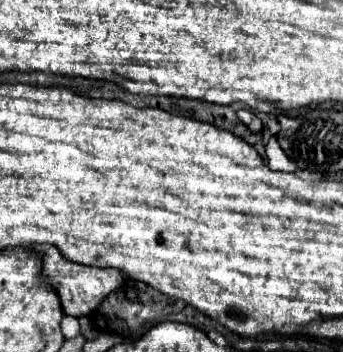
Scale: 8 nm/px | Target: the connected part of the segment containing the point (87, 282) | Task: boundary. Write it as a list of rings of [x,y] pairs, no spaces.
[[[45,246],[43,248],[43,274],[51,282],[51,286],[57,290],[61,298],[63,312],[69,316],[87,316],[91,314],[113,290],[123,286],[125,276],[117,268],[95,268],[95,266],[85,266],[67,260],[55,246]]]

